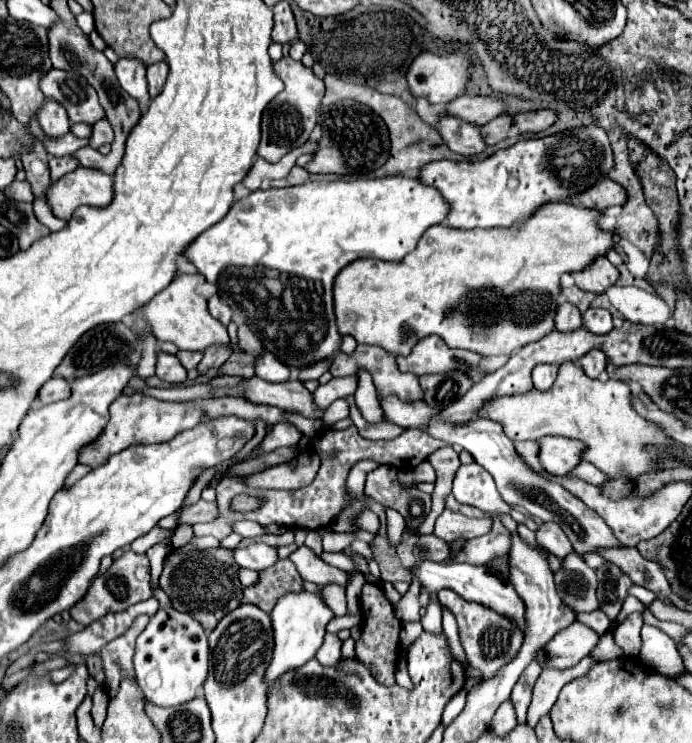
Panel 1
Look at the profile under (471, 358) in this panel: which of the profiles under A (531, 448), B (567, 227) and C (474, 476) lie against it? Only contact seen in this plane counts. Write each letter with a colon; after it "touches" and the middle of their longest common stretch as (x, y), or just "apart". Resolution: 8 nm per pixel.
A: apart
B: touches (443, 342)
C: apart

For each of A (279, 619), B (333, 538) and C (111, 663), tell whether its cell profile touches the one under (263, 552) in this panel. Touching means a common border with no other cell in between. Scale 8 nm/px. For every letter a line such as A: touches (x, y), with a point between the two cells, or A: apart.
A: apart
B: apart
C: apart

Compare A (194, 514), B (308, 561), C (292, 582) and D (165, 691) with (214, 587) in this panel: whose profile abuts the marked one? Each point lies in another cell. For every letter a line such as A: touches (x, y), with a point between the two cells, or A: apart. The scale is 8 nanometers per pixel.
A: apart
B: apart
C: touches (242, 594)
D: touches (190, 615)

